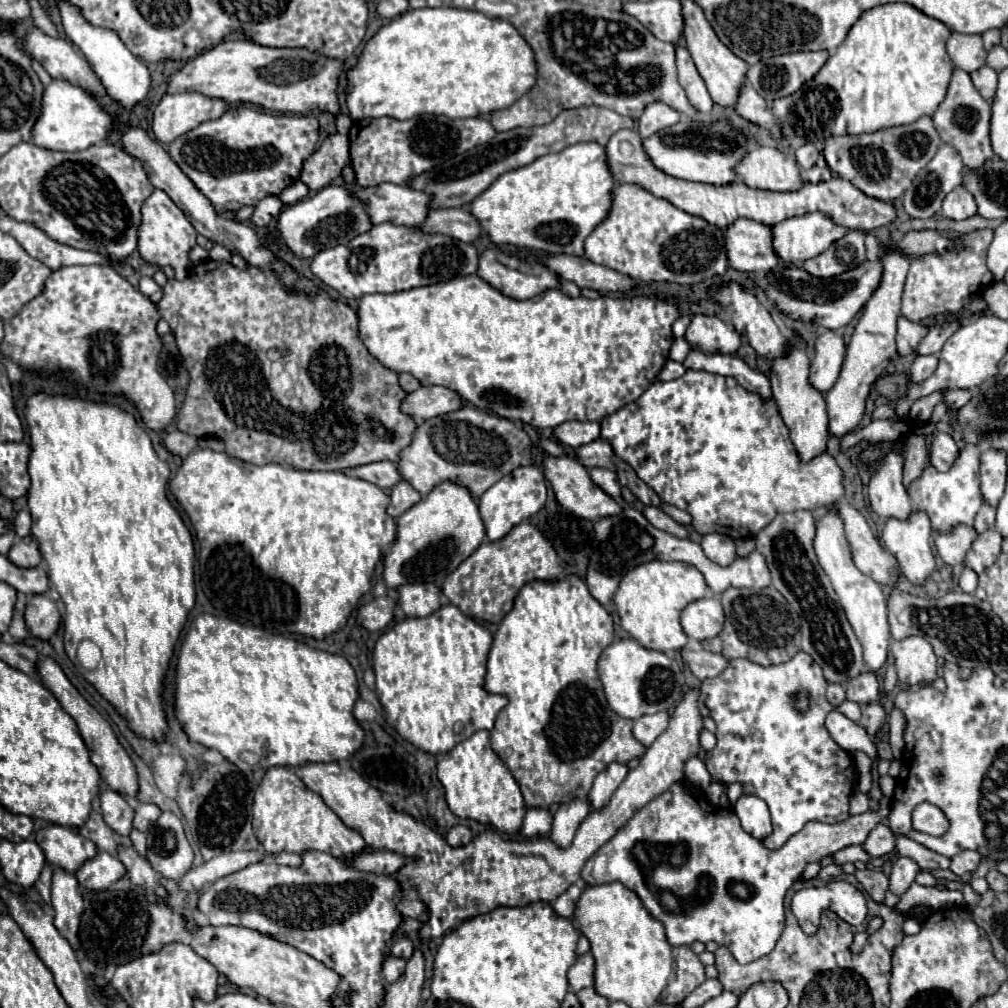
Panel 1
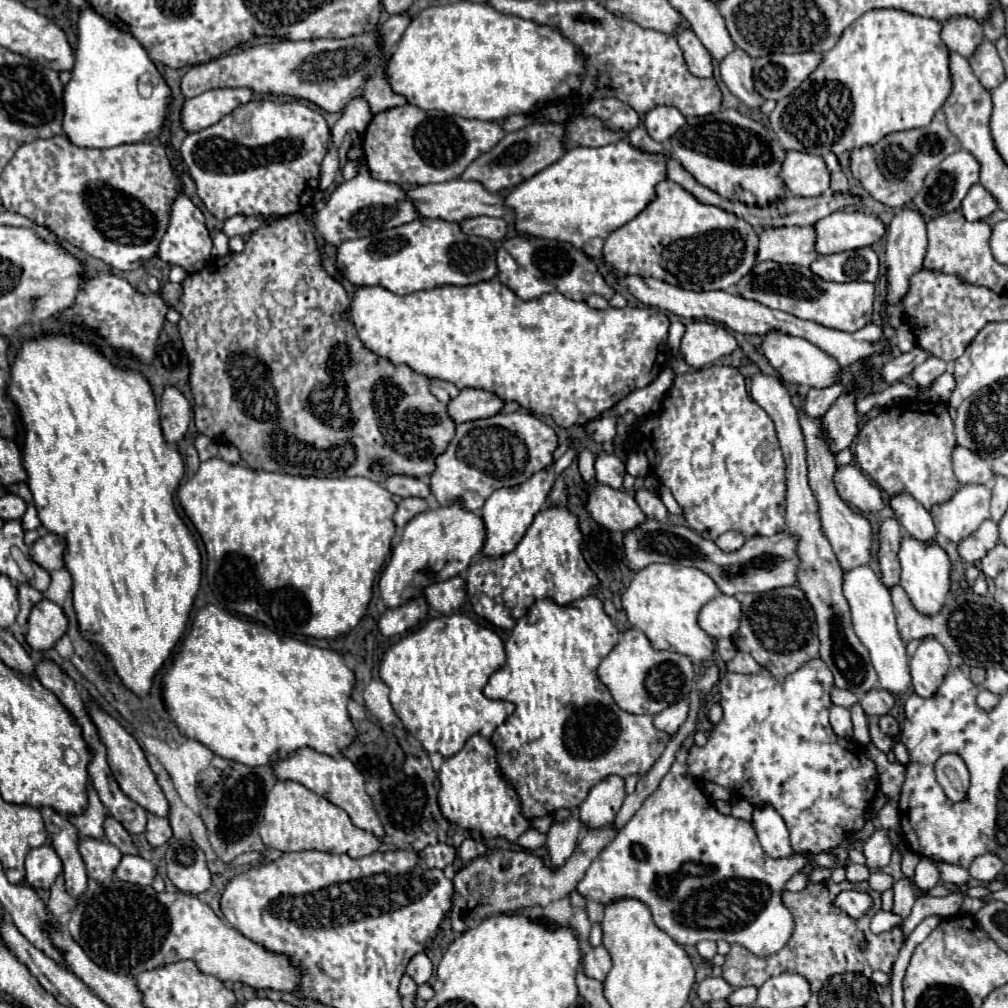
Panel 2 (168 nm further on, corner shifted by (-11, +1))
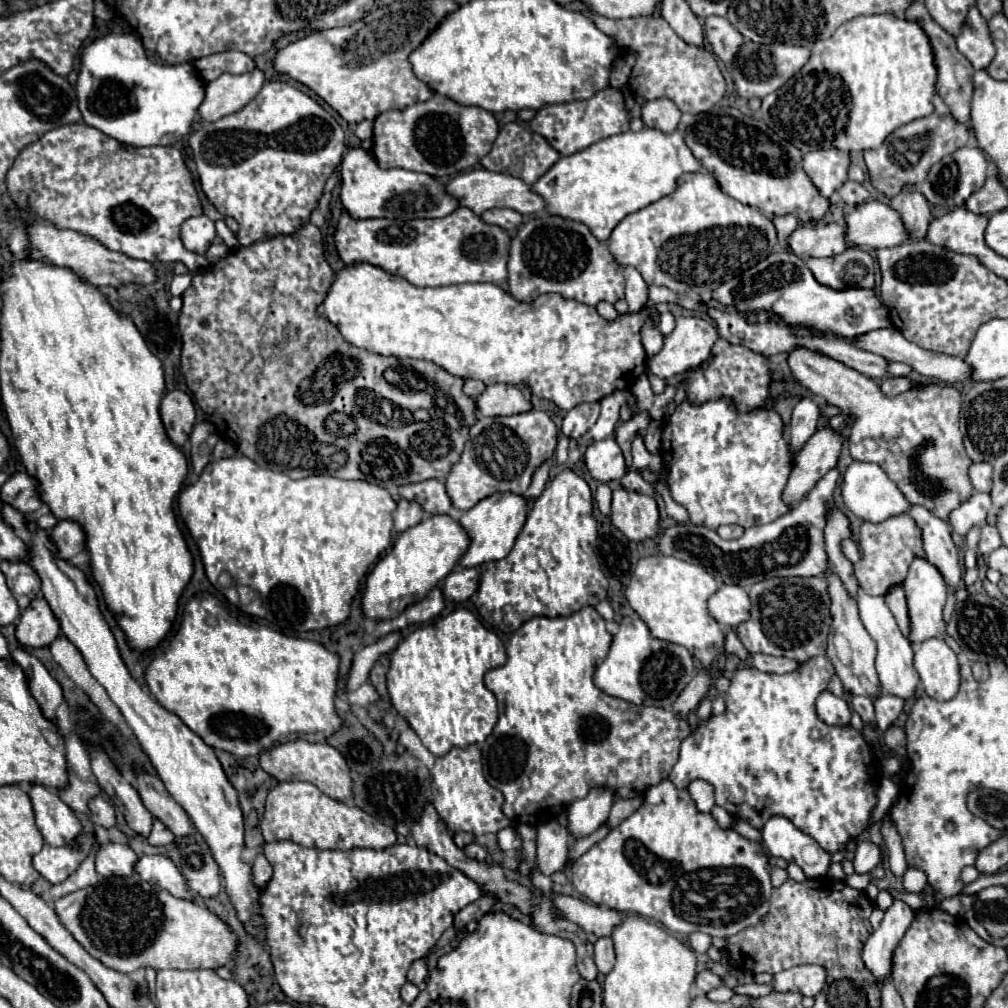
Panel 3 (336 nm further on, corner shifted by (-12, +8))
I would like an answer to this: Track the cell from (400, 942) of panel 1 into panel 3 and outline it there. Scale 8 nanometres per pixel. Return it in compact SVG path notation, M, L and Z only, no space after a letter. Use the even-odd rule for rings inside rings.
M419 958L419 960L415 960L415 962L411 964L411 968L409 968L409 972L407 972L407 980L419 986L419 984L425 980L425 976L427 976L427 962L425 962L423 958Z

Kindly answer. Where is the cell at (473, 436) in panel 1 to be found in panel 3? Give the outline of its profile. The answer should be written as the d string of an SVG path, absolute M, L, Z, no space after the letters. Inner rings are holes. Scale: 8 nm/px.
M539 408L515 416L477 418L477 422L469 428L463 456L451 466L451 472L445 478L445 488L453 506L465 512L497 490L523 494L531 484L535 468L553 454L555 446L557 426Z

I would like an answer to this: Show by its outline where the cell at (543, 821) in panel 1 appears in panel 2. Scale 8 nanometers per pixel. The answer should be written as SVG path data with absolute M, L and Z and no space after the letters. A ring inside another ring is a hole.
M530 827L526 833L522 833L522 835L516 839L516 845L524 847L526 851L534 851L534 849L542 847L544 841L546 841L546 835L542 835L542 833L538 833L536 829Z

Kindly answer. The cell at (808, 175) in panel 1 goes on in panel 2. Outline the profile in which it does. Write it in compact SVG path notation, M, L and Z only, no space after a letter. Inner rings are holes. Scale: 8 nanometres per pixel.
M832 173L830 189L832 189L834 193L848 193L848 191L850 191L850 185L848 185L846 175L844 175L844 173Z

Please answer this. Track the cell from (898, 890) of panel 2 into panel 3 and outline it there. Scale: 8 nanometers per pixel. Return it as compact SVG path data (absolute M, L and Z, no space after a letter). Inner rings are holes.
M893 900L893 904L885 910L881 926L873 930L873 934L865 942L863 962L879 982L889 974L893 950L901 942L913 918L915 918L913 910L903 900Z

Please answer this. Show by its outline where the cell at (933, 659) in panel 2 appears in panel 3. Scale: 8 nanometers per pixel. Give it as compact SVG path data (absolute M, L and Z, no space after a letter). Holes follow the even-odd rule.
M929 638L915 652L915 670L921 676L927 696L935 700L949 700L959 690L959 662L957 654L945 640Z

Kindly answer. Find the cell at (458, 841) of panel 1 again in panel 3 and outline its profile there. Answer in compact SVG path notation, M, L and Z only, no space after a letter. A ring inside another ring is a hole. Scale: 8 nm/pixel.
M477 842L467 844L463 850L465 850L465 854L467 854L469 858L475 858L475 860L485 860L485 858L487 858L487 850L485 850L481 844L477 844Z

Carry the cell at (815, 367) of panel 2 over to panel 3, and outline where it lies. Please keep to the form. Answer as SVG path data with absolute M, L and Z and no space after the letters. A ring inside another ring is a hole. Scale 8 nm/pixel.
M795 348L789 352L787 364L793 372L793 378L809 388L813 394L827 400L831 406L839 406L843 414L853 416L851 434L849 434L849 450L851 456L859 462L875 462L879 464L887 476L897 484L903 496L911 504L921 504L937 518L947 520L949 512L955 510L965 498L971 496L973 486L967 476L967 468L971 458L963 448L963 438L959 432L959 410L961 410L961 394L953 386L939 386L939 384L925 384L921 388L911 388L895 398L887 398L881 394L879 384L829 356L819 356L819 352L811 352L811 348Z

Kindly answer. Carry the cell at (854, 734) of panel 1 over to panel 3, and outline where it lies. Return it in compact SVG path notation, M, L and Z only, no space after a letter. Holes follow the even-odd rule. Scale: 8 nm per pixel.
M821 692L815 706L817 706L819 718L825 724L831 724L831 726L849 726L851 708L849 708L849 704L843 698L833 696L831 692Z

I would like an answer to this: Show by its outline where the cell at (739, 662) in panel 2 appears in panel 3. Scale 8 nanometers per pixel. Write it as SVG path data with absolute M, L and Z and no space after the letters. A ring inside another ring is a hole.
M749 654L747 664L761 672L773 672L773 674L787 674L799 666L797 660L775 658L775 656L765 656L765 654Z

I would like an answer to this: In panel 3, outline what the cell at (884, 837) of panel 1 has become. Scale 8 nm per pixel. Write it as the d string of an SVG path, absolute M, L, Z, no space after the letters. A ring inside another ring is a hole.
M871 840L857 844L855 858L853 858L855 872L859 872L859 874L871 872L873 868L877 868L879 862L881 862L881 848L877 844L873 844Z

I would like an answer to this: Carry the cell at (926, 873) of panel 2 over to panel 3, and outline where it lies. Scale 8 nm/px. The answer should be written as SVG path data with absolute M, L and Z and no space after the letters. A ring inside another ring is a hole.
M907 868L903 874L903 886L907 892L921 892L927 886L927 876L923 876L917 868Z

